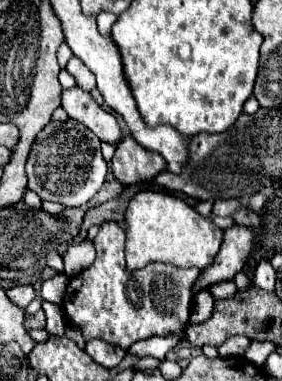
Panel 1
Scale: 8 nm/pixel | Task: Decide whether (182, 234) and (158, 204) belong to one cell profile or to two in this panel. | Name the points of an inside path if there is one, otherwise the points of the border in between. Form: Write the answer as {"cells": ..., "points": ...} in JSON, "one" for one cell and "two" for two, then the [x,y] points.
{"cells":"one","points":[[177,216]]}

